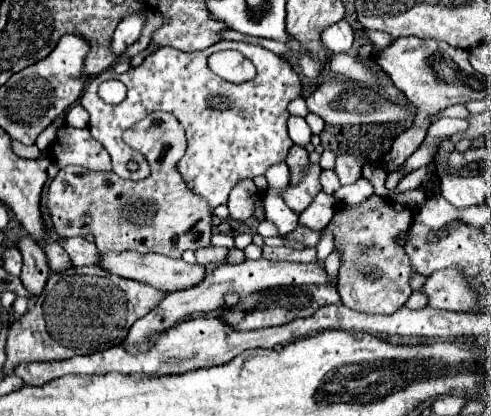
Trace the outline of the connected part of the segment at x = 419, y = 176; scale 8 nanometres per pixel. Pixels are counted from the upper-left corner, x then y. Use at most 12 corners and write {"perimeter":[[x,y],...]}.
{"perimeter":[[426,168],[404,176],[394,192],[418,188],[426,176]]}

